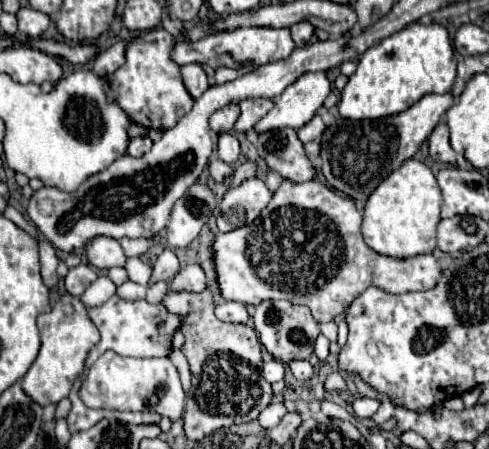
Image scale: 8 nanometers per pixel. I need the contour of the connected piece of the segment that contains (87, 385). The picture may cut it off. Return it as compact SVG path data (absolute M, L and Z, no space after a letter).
M112 350L104 352L94 366L88 370L80 398L88 408L104 408L104 410L132 410L132 412L158 412L160 416L168 416L172 422L182 416L186 396L180 384L180 376L170 358L124 358Z

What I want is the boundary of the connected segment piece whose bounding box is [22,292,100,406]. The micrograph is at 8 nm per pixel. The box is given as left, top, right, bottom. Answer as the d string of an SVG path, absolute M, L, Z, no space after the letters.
M64 292L50 312L38 316L38 330L40 330L40 352L26 376L22 378L24 392L36 400L40 406L50 402L58 404L64 396L68 396L74 380L82 374L84 362L88 352L98 344L100 332L92 320L88 320L88 308L68 292Z

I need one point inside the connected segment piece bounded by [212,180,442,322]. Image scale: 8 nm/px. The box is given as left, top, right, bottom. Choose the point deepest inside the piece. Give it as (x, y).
(306, 246)

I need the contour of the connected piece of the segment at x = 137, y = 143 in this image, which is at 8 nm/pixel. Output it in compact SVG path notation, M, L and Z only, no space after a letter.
M142 136L142 138L134 138L134 140L130 140L130 144L128 144L128 154L130 156L142 156L144 152L148 152L152 148L152 140L148 138L148 136Z

